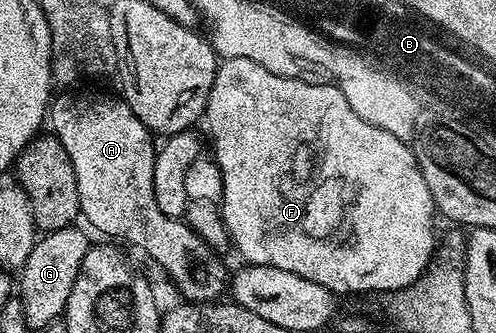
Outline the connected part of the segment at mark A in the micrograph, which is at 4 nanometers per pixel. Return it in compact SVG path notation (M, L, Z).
M58 93L53 96L48 112L48 127L51 127L53 138L60 141L60 145L64 145L64 149L68 153L68 157L72 161L72 169L76 169L76 189L80 193L80 215L83 220L87 219L96 230L99 231L99 236L109 237L114 241L121 241L123 244L131 243L134 247L142 247L142 251L151 259L152 262L158 263L158 267L174 282L176 290L182 294L183 300L191 303L209 303L218 301L223 298L224 292L228 287L228 271L221 263L219 252L214 248L209 247L198 234L190 228L189 223L182 219L173 219L164 213L160 213L160 205L156 205L156 197L154 196L154 186L152 185L152 173L154 172L154 157L156 154L156 139L155 136L142 124L140 117L136 117L136 113L132 113L132 109L126 100L121 97L115 99L73 99L70 93Z

